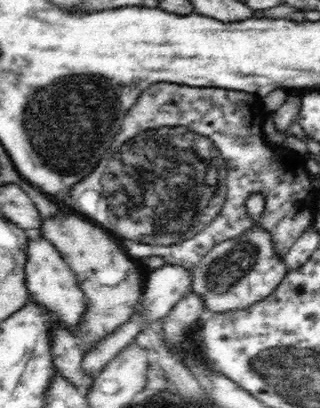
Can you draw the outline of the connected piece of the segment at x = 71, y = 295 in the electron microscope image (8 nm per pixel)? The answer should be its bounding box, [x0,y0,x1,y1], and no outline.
[25,234,86,329]

